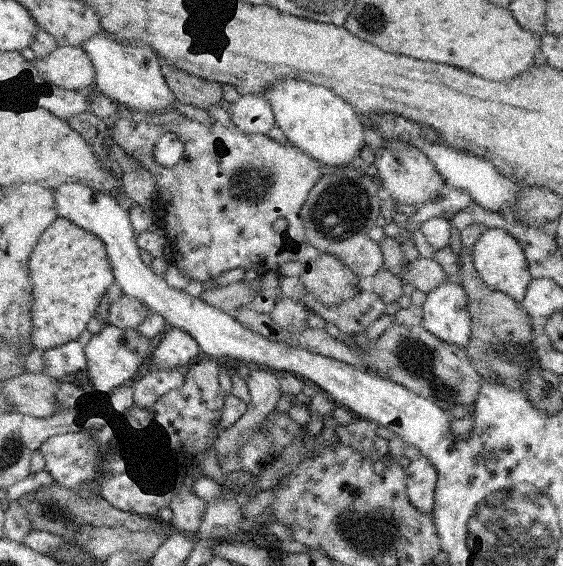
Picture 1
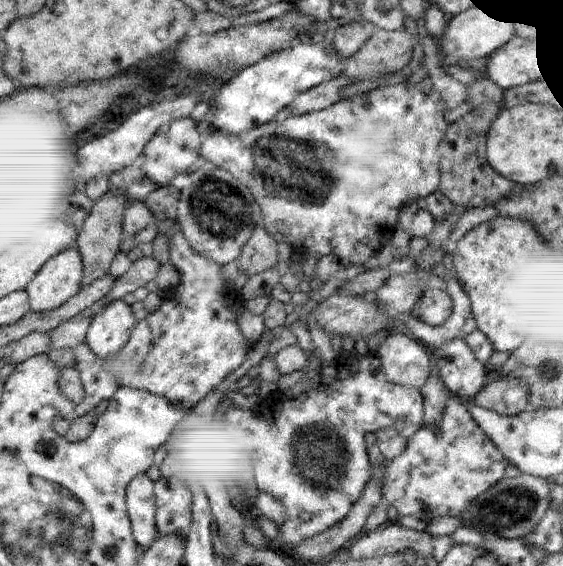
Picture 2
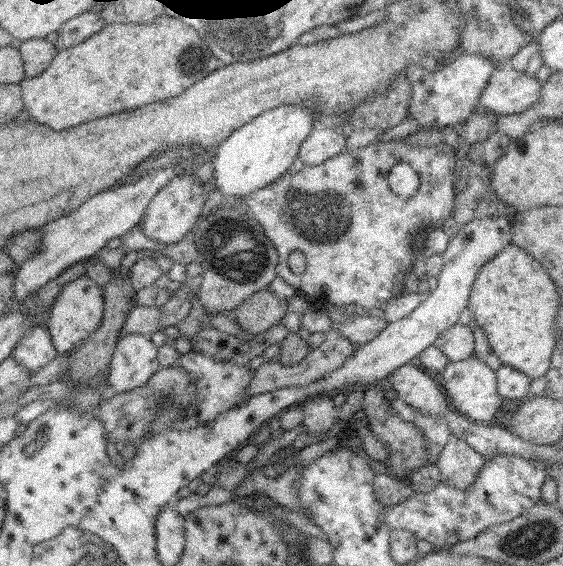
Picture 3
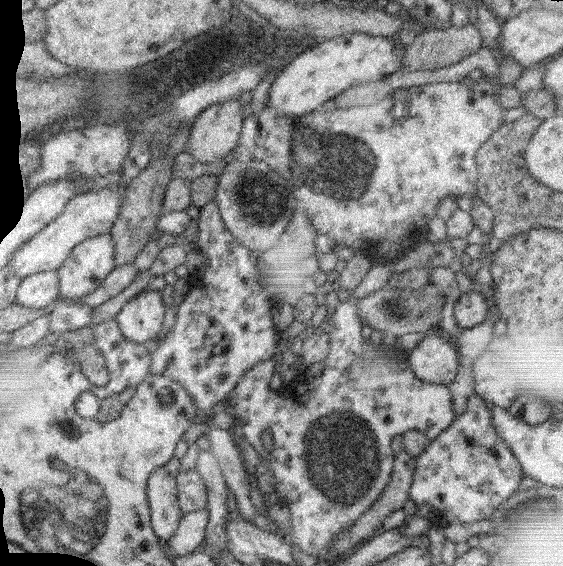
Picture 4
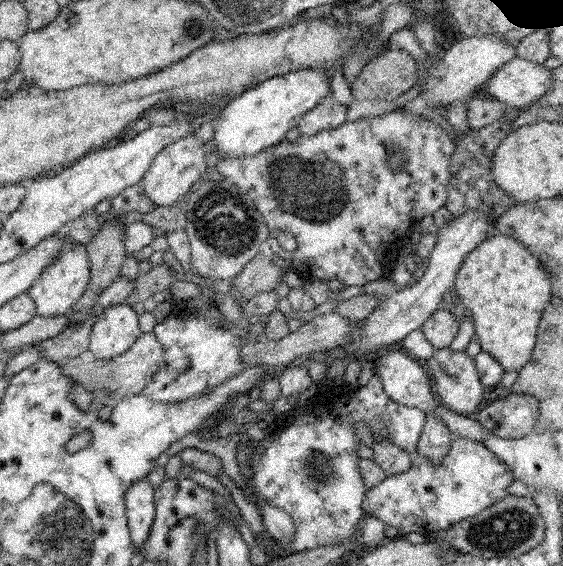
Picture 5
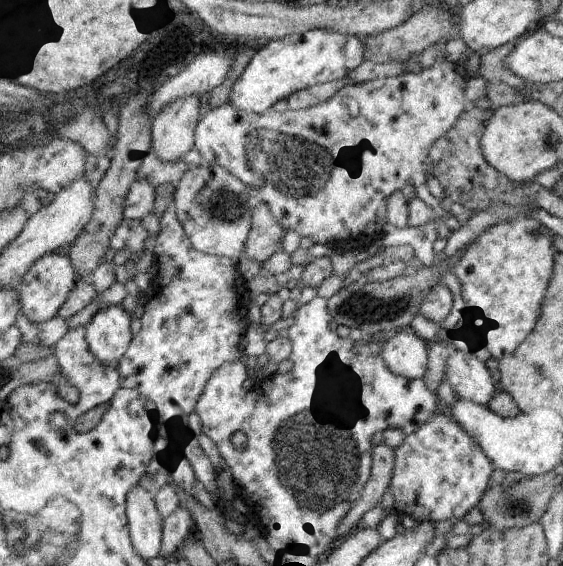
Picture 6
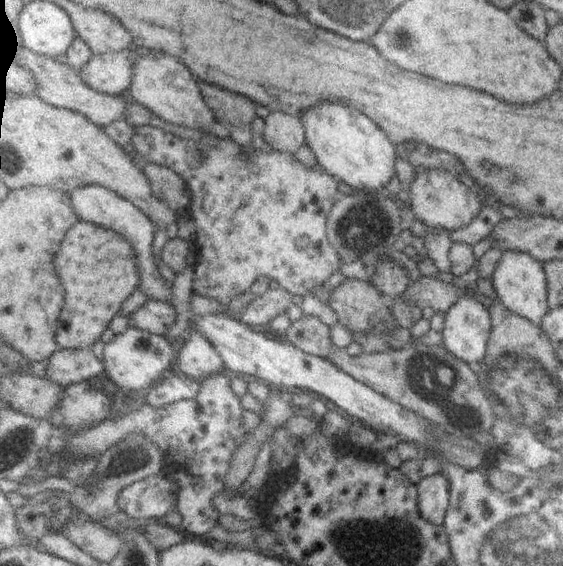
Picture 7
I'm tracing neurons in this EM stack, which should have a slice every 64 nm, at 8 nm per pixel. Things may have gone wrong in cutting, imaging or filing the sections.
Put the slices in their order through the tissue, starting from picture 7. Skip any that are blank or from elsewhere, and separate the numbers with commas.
7, 1, 3, 5, 2, 4, 6

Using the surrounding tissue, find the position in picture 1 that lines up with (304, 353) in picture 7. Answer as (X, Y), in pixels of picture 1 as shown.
(286, 339)

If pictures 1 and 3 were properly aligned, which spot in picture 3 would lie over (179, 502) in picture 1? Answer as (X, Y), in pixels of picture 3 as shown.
(411, 534)

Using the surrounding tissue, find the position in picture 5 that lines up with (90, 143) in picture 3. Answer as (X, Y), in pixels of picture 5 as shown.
(89, 105)

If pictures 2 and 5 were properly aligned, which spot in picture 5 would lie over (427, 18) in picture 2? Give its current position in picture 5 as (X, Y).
(437, 35)

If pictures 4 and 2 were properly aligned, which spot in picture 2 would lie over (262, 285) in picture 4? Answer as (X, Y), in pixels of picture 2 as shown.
(228, 292)

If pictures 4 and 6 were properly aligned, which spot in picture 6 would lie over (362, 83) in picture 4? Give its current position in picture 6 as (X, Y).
(315, 85)

